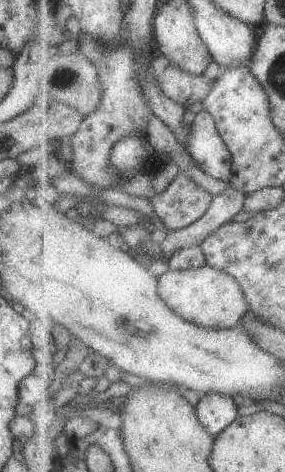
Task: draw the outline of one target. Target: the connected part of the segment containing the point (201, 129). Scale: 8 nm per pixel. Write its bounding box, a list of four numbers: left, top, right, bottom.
[189,111,234,181]

